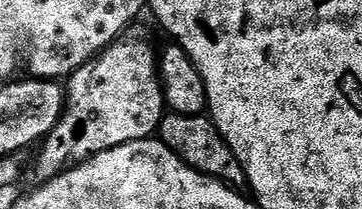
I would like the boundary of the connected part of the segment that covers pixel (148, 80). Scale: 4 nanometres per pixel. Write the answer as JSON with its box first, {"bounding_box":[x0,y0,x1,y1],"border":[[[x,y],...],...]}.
{"bounding_box":[28,27,168,183],"border":[[[131,27],[121,33],[95,60],[70,74],[64,85],[68,104],[56,127],[41,142],[34,166],[28,169],[28,177],[30,173],[34,183],[51,181],[96,153],[157,134],[158,124],[168,109],[158,71],[160,57],[156,49],[154,53],[149,35],[138,28]]]}

